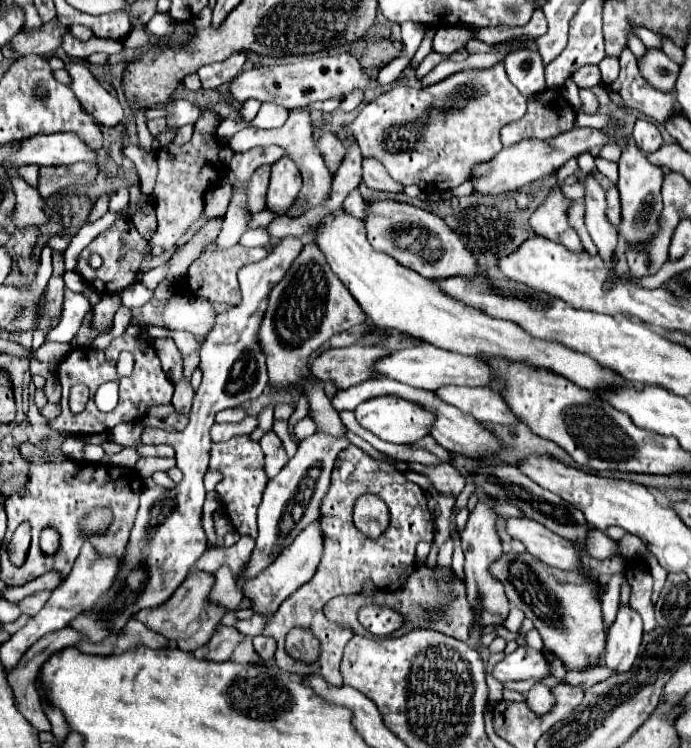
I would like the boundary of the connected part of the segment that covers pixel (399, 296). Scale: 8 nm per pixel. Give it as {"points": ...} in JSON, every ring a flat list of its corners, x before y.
{"points":[[345,208,329,212,315,226,315,232,311,232,311,240,321,248,331,270,349,288,369,320,381,330,397,330,401,334,421,338,437,348,459,352,465,356,503,356,515,362,525,360,533,366,559,372,567,380,573,380,573,384,577,384,579,388,587,390,599,390,617,382,617,374,607,372,607,368,599,366,589,356,573,352,555,342,543,342,525,336,525,332,515,322,491,318,477,308,465,306,445,296,435,282,423,278,411,268,401,266,395,258,373,250,365,236,363,222,345,212]]}

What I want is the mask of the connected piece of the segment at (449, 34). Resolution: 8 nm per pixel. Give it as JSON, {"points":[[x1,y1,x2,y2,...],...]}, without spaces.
{"points":[[441,26,435,28,433,36,433,52,441,54,451,54,459,48,465,48,469,40,475,38,475,32,465,26]]}

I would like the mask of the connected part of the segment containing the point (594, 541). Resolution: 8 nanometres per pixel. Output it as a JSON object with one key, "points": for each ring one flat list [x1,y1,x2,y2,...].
{"points":[[593,530,591,536,587,538,585,552,587,552,587,556,591,556,591,558,607,560,607,558,619,554,619,544,617,544,615,540,611,540,611,538,607,536,607,532]]}

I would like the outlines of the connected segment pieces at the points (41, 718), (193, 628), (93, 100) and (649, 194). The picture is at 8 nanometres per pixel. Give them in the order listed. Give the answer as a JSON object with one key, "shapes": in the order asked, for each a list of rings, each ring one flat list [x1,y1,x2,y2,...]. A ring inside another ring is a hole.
{"shapes":[[[63,628,63,630,59,630,59,632,51,632,51,634,43,636,41,640,37,640,37,642,21,656,21,660,17,662,15,668,7,670,7,682,9,682,9,686,11,686,11,690,13,690,13,694,15,694,15,706,17,706,17,710,19,710,37,730,49,732,49,730,51,730,51,724,49,724,47,716,43,714,43,710,41,710,41,706,39,706,39,694,37,694,37,688,35,688,35,682,33,682,33,680,35,680,35,676,37,676,41,664,49,658,49,654,53,654,57,648,71,646,73,642,79,642,79,640,83,640,83,636,81,636,79,632,75,632,73,628]],[[191,570,189,576,185,578,185,582,177,588,177,592,171,594,171,598,167,602,163,602,161,606,155,606,155,608,139,610,135,614,135,618,141,620,147,628,155,628,155,632,167,636,169,640,175,640,181,650,193,652,211,640,211,634,221,624,221,618,227,612,225,606,209,600,213,586,215,586,215,574]],[[69,62,65,70,71,76,69,88,79,98,81,106,99,122,105,126,115,126,123,118,123,108,119,100,105,90,97,78,91,74,91,70,85,66,85,62]],[[633,142,627,144,619,158,619,182,617,182,623,208,623,222,619,226,619,234,625,238,625,242,643,244,643,240,647,240,647,236,651,236,651,232,657,228,657,218,663,208,661,202,663,176,665,176,663,170,659,166,653,166]]]}

